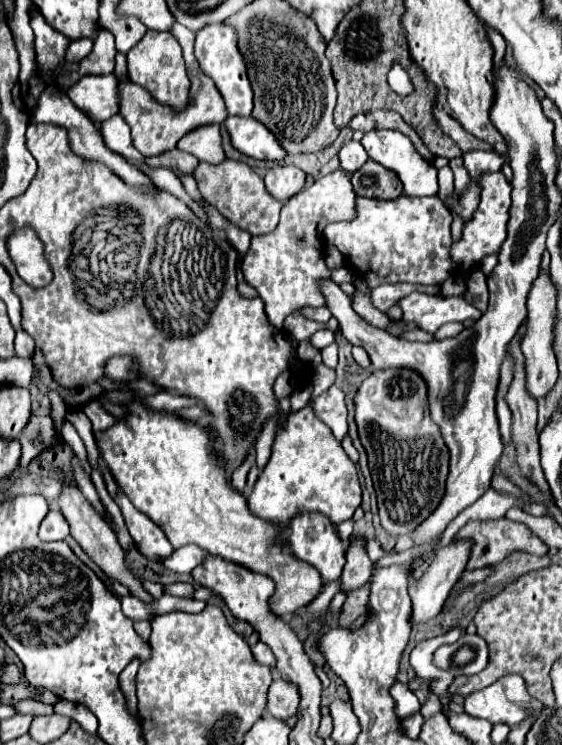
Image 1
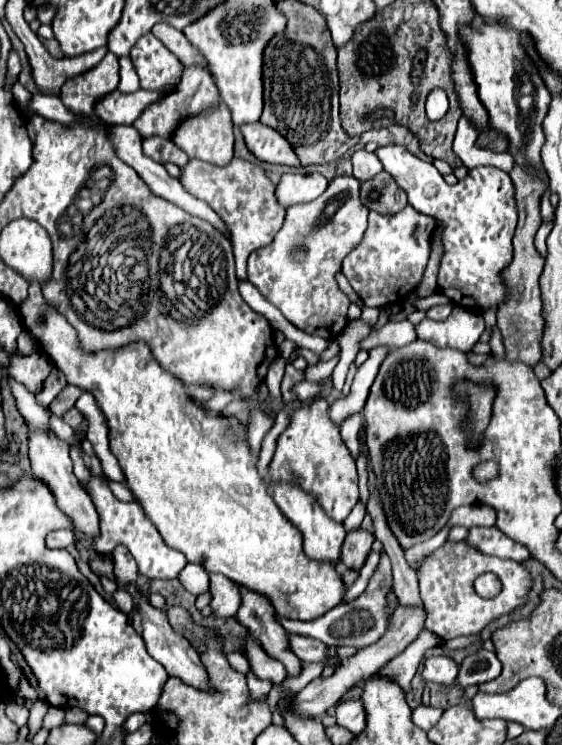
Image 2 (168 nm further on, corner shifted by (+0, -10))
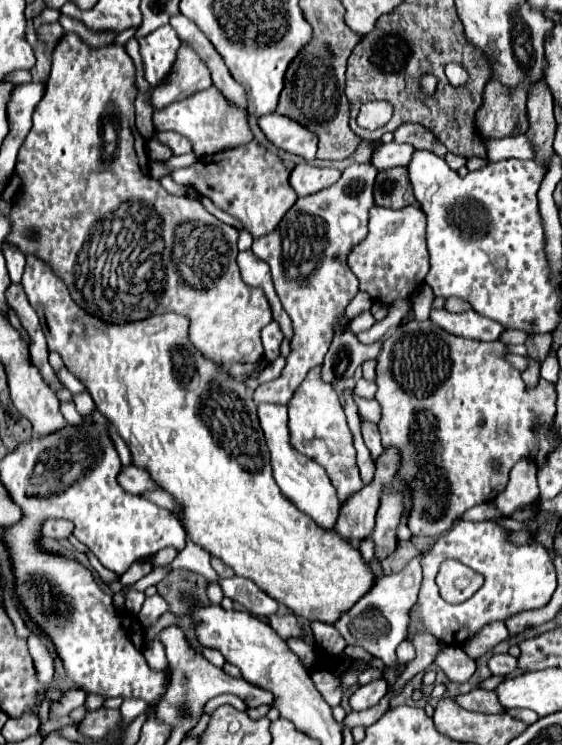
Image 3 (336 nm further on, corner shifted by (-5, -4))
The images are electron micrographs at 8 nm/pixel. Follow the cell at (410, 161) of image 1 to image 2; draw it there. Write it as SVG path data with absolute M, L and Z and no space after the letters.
M404 145L380 147L376 155L380 155L384 171L408 193L410 205L432 217L440 229L444 253L438 269L438 291L454 305L480 313L500 307L510 297L502 269L512 263L512 237L518 223L510 175L496 167L476 167L456 185L448 185L432 163L418 159Z

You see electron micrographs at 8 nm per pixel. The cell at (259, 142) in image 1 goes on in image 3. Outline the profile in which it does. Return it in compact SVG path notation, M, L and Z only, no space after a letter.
M271 113L259 119L259 127L265 133L265 137L279 149L299 155L307 161L315 159L317 151L317 137L301 127L297 121L291 121L283 115Z

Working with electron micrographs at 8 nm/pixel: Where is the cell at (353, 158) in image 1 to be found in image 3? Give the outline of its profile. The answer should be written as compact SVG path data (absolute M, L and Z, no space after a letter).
M399 143L379 145L375 147L371 155L371 163L377 167L377 171L385 171L399 165L409 165L413 151L415 151L413 145L399 145Z

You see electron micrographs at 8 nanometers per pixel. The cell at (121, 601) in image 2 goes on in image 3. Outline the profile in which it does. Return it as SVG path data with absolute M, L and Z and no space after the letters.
M92 552L88 553L87 557L91 567L98 572L103 582L105 581L106 584L110 584L120 579L115 573L106 569Z

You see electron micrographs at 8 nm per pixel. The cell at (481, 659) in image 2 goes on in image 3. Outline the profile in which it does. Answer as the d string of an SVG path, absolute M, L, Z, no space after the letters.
M505 653L505 655L493 655L489 659L487 667L489 667L489 671L493 675L503 675L505 677L505 675L509 675L509 673L513 673L517 669L517 659L511 657L509 653Z

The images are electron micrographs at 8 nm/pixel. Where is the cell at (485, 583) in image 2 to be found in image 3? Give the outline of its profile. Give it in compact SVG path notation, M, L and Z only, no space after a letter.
M445 561L437 575L437 585L441 589L441 597L447 603L459 603L469 599L484 584L484 577L477 571L461 565L459 561Z

